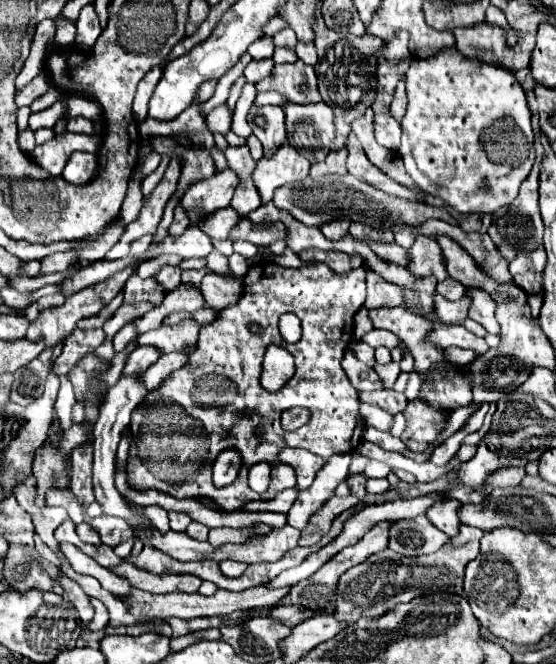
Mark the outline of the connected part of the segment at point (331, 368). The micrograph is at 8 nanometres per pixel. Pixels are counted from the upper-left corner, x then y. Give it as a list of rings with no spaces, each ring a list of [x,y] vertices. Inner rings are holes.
[[[261,261],[261,263],[255,263],[247,277],[243,279],[243,295],[239,299],[239,303],[223,309],[217,313],[217,319],[209,325],[205,325],[199,333],[197,347],[193,353],[189,355],[189,365],[193,367],[193,372],[207,373],[200,377],[196,377],[197,385],[193,388],[195,392],[189,391],[191,400],[192,395],[200,395],[200,404],[194,407],[194,404],[190,404],[190,401],[181,405],[182,409],[189,416],[197,419],[201,424],[211,427],[216,427],[216,420],[220,414],[225,411],[225,417],[227,417],[227,425],[223,425],[223,429],[212,429],[209,431],[209,453],[207,455],[217,455],[221,449],[237,449],[241,453],[241,459],[243,459],[243,465],[241,465],[241,471],[239,471],[239,477],[227,485],[227,487],[221,487],[221,489],[215,489],[215,485],[211,483],[211,475],[209,479],[203,479],[203,481],[193,481],[193,487],[191,487],[191,497],[209,497],[213,499],[219,509],[225,509],[225,511],[237,511],[245,501],[249,499],[261,499],[259,493],[251,491],[249,485],[247,485],[247,471],[251,465],[259,463],[259,461],[267,461],[271,463],[273,471],[271,471],[271,489],[267,493],[279,493],[287,487],[295,487],[297,479],[295,479],[295,471],[293,467],[285,465],[285,463],[279,463],[277,461],[277,453],[283,449],[283,447],[301,447],[301,449],[307,449],[323,459],[329,459],[331,455],[337,455],[337,453],[351,453],[351,449],[355,449],[361,441],[361,435],[365,431],[365,421],[361,419],[359,415],[359,397],[357,397],[357,391],[355,387],[351,385],[351,381],[345,377],[345,371],[341,369],[341,357],[345,355],[345,349],[353,337],[353,315],[359,311],[359,307],[365,303],[365,269],[355,269],[351,273],[345,273],[345,275],[337,275],[333,273],[325,263],[317,263],[313,267],[305,267],[305,269],[285,269],[277,263],[267,263],[267,261]],[[281,313],[295,313],[299,319],[301,319],[301,327],[303,327],[303,337],[289,345],[281,339],[279,335],[279,329],[277,329],[277,321],[279,321],[279,315]],[[247,323],[263,323],[263,333],[261,335],[251,335],[249,329],[247,329]],[[267,345],[281,345],[281,347],[287,347],[292,355],[295,355],[295,375],[287,381],[287,385],[283,385],[277,393],[269,393],[265,391],[261,385],[259,385],[259,375],[261,375],[261,361],[263,361],[263,355],[265,355],[265,349]],[[231,397],[237,399],[237,403],[231,401]],[[289,407],[309,407],[309,411],[313,411],[309,423],[297,431],[285,431],[279,423],[279,413],[289,409]]]

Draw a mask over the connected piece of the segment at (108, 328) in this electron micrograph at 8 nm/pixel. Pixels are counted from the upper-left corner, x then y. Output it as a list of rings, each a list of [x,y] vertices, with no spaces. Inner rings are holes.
[[[133,303],[133,305],[121,305],[121,307],[115,311],[115,315],[103,325],[105,333],[109,333],[109,341],[113,339],[113,335],[115,335],[123,325],[127,325],[127,323],[143,317],[147,311],[151,311],[151,309],[155,307],[153,303]],[[133,305],[139,305],[139,307],[133,309]]]

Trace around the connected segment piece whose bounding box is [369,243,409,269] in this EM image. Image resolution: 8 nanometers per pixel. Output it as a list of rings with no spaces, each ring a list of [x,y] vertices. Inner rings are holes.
[[[369,243],[369,247],[385,261],[391,261],[395,265],[401,265],[407,269],[409,265],[409,255],[407,255],[407,249],[399,247],[397,243],[391,243],[391,245],[377,245],[377,243]]]

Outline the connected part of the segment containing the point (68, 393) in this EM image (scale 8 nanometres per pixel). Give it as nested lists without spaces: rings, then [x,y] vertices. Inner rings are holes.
[[[65,375],[59,376],[60,389],[54,405],[55,414],[60,421],[61,429],[67,430],[73,425],[71,420],[72,407],[76,403],[73,386]]]

